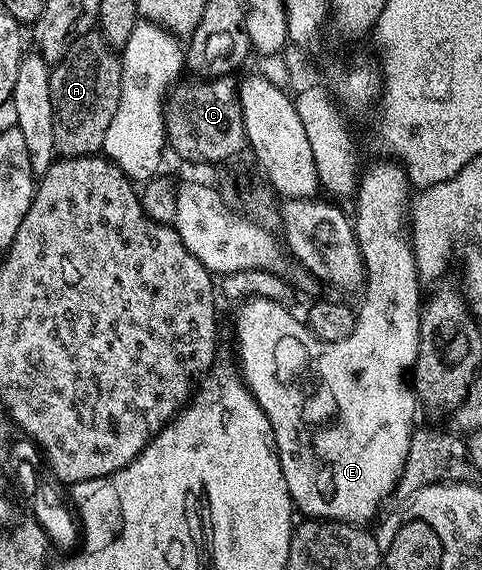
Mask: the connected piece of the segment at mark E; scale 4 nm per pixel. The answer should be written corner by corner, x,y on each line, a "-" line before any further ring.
397,161
382,162
379,166
370,166
361,171
356,201
353,203
355,214
352,214
352,225
354,235
358,241
358,247
362,250
364,263
364,293
361,295
362,307
356,310
352,336
348,340
336,340
325,342
310,332
305,321
298,318
281,302
272,299
258,297
247,297
237,308
238,310
238,359
243,382
246,383
252,396
260,404
260,408
268,416
274,433
274,443
280,456
280,468
284,472
284,480
288,484
290,499
294,501
303,515
311,518
320,518
327,522
352,522
355,524
370,524
374,517
379,517
378,509
382,506
385,498
393,495
394,489
398,487
398,481
404,470
404,464
408,460
408,448
416,429
414,423
414,406
416,407
416,395
408,385
408,372
413,371
414,361
418,355
420,344
420,320
422,319
422,304
424,301
424,283
418,276
416,260
414,259
414,248
410,245
410,231
408,229
408,215
412,201
412,187

